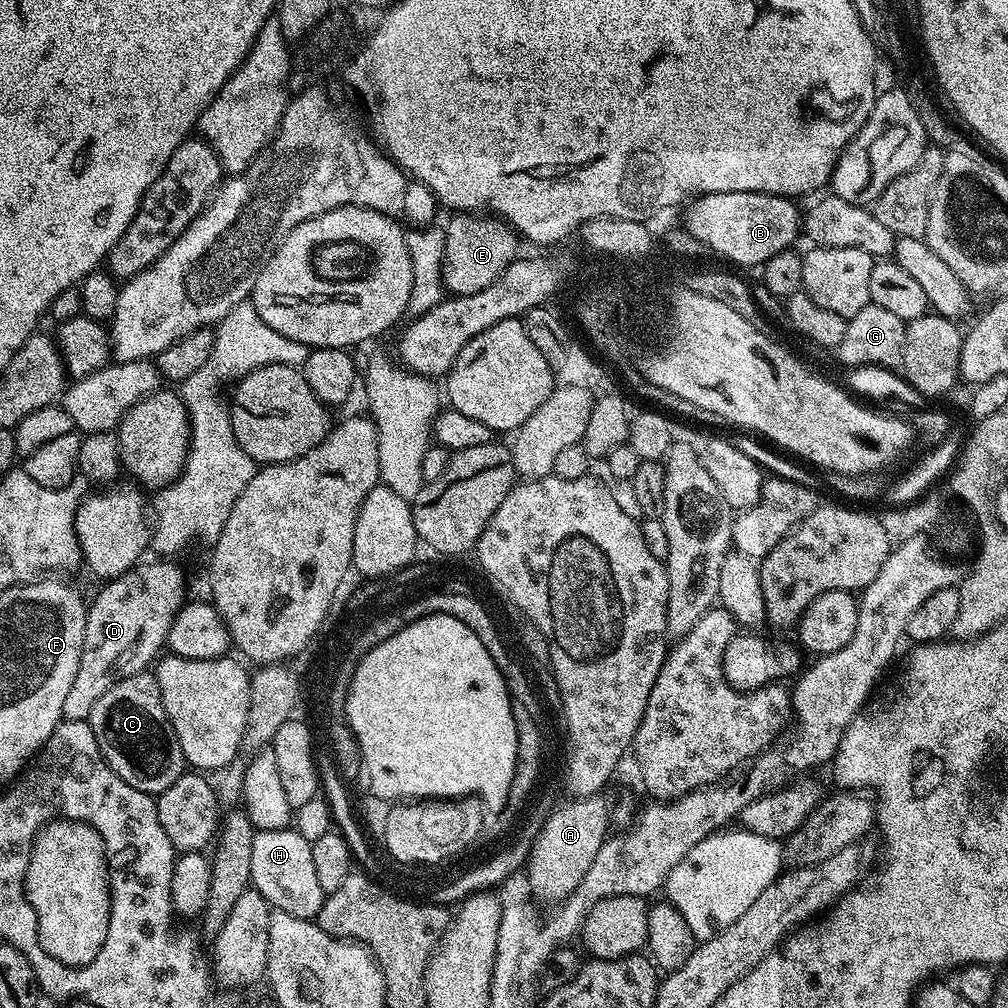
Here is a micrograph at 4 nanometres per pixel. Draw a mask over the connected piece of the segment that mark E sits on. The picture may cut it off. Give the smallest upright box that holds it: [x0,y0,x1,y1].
[441,214,518,296]

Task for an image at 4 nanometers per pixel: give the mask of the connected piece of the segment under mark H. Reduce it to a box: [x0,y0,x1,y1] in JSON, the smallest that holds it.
[250,826,326,921]

